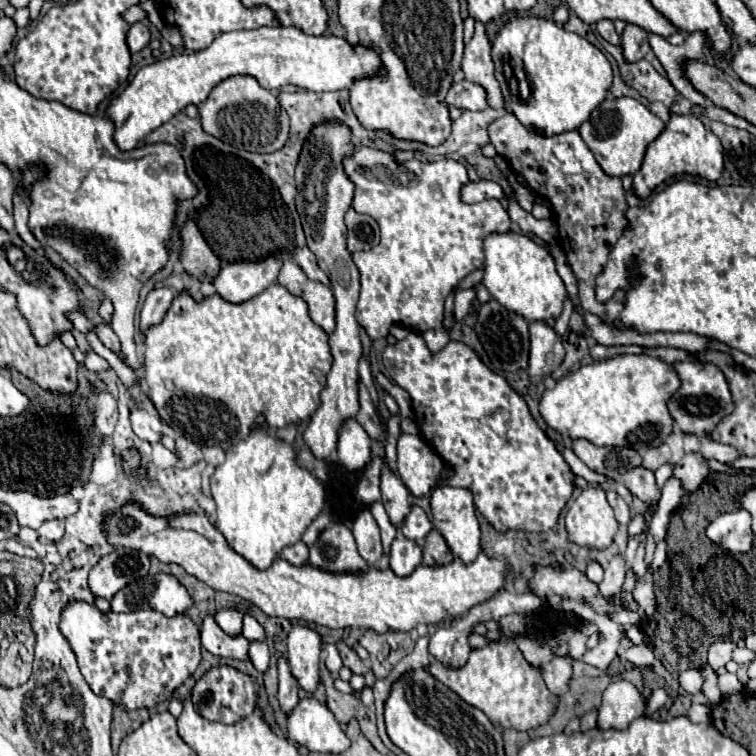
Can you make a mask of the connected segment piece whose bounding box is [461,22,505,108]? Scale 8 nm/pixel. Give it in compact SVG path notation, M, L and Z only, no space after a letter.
M481 22L475 24L475 36L465 46L461 68L465 78L473 84L479 84L487 92L487 104L491 108L503 108L503 94L495 80L495 68L491 60L491 44L485 36L485 26Z

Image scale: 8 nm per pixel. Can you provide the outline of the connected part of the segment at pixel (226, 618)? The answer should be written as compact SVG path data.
M219 610L215 614L215 622L229 636L239 636L243 628L243 614L239 610Z

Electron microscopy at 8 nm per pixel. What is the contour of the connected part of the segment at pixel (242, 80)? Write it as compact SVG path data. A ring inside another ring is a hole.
M231 76L223 80L197 108L203 130L227 144L233 144L235 148L245 148L247 152L275 152L287 142L287 112L279 106L279 102L275 104L275 96L261 88L253 76Z

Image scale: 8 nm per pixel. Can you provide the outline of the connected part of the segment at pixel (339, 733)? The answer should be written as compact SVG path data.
M313 696L299 700L299 706L289 714L287 728L289 740L305 746L309 752L341 754L351 744L331 710Z

